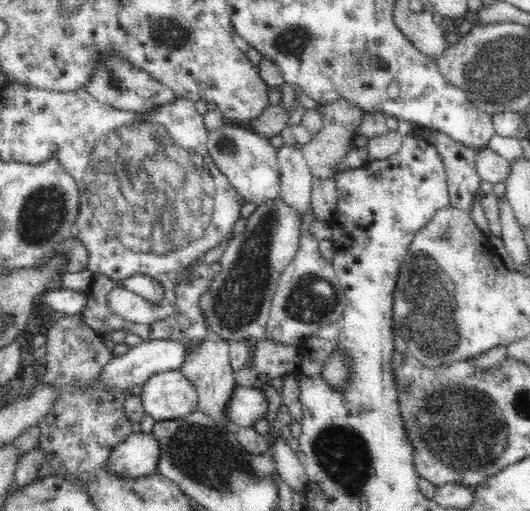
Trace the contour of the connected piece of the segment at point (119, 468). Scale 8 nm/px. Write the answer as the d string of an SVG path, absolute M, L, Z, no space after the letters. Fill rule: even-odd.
M132 433L114 448L106 467L126 479L149 477L157 474L160 447L151 433Z

